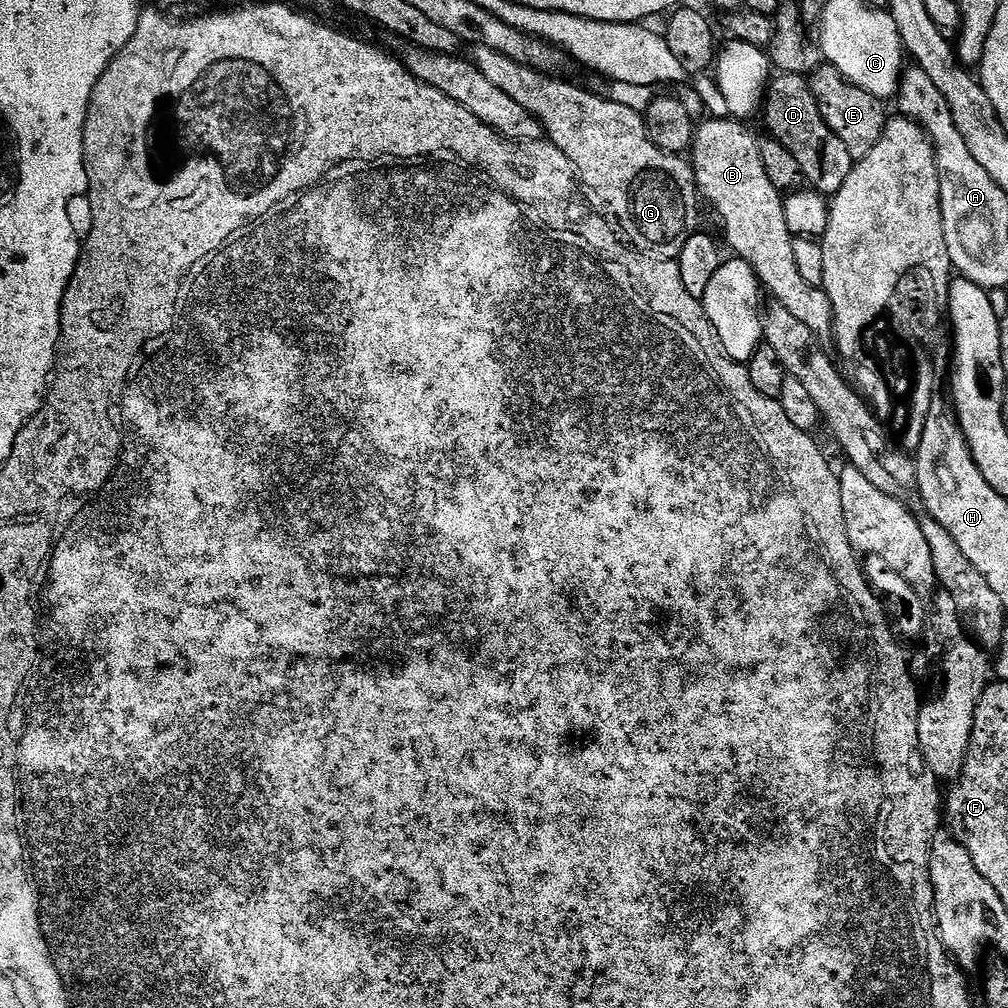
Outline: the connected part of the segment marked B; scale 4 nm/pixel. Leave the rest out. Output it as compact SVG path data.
M708 118L705 119L693 133L693 145L690 149L690 162L693 166L693 172L696 178L696 187L699 195L703 197L705 201L708 200L712 203L712 208L716 211L716 216L720 219L720 224L724 227L724 240L723 243L733 248L735 255L739 259L745 260L746 263L753 268L754 274L759 280L759 284L763 291L767 293L769 297L774 298L778 302L782 302L782 306L786 306L786 310L790 310L790 314L795 314L805 326L810 326L810 330L814 330L814 334L821 338L828 338L832 336L832 303L830 298L824 292L823 288L818 286L810 286L810 282L804 281L801 272L798 270L798 262L794 259L794 235L790 232L790 224L786 222L786 214L784 213L784 201L785 197L776 189L774 182L770 182L769 177L766 175L766 169L762 164L762 158L760 156L760 150L757 137L754 138L753 134L747 129L748 126L741 121L729 119Z

